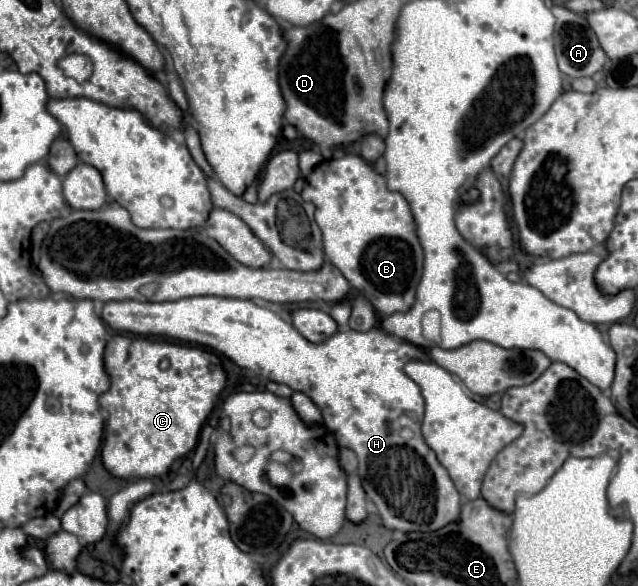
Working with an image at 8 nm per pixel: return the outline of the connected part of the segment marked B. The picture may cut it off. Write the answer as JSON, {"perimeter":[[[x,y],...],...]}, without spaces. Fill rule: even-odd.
{"perimeter":[[[346,154],[342,158],[324,160],[322,164],[318,164],[306,178],[302,196],[316,206],[316,222],[322,230],[326,260],[332,260],[332,264],[340,268],[352,288],[362,292],[384,316],[390,316],[394,312],[406,312],[414,304],[414,294],[422,276],[424,258],[422,246],[414,232],[408,202],[398,192],[390,192],[386,186],[386,178],[356,154]]]}

